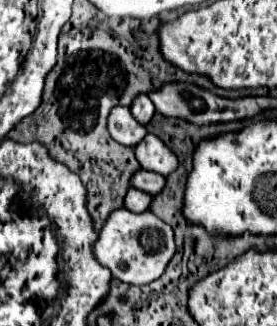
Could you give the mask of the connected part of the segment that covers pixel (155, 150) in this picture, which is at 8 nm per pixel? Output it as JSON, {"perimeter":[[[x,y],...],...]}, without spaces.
{"perimeter":[[[147,134],[145,142],[135,148],[135,156],[143,170],[157,172],[161,176],[169,176],[179,166],[175,152],[155,134]]]}

